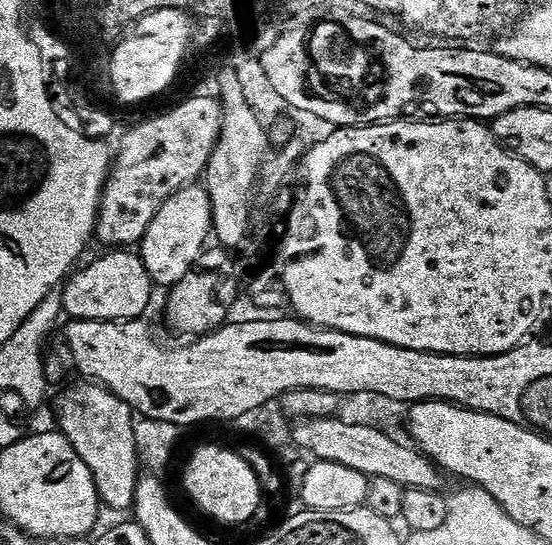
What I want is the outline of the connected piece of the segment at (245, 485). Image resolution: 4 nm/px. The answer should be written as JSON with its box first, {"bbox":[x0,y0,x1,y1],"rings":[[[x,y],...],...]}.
{"bbox":[186,444,264,524],"rings":[[[206,444],[194,452],[186,468],[186,492],[211,516],[222,524],[246,524],[258,512],[264,493],[252,466],[244,462],[241,451]]]}

